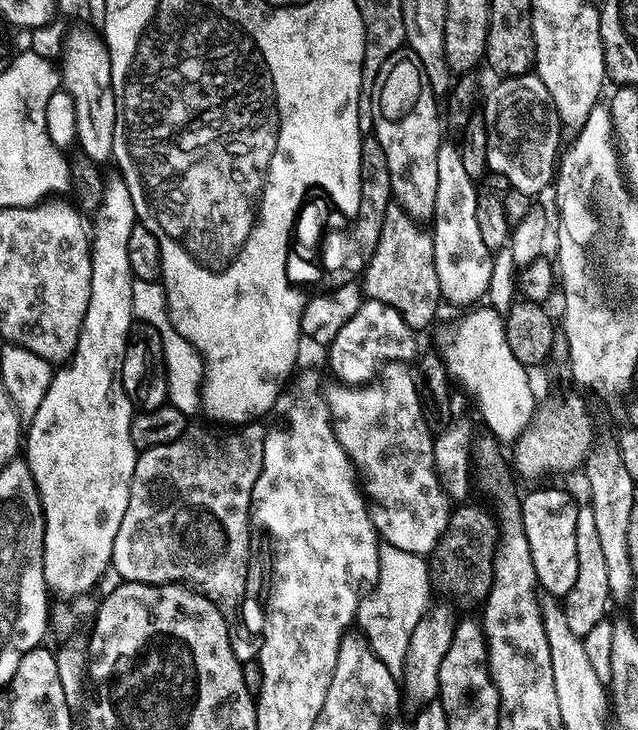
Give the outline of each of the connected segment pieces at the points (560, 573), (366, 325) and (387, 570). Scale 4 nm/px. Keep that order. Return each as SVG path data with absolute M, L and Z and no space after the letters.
M536 488L528 497L523 497L520 511L526 542L530 542L530 558L534 562L536 583L541 589L544 588L543 591L547 595L563 598L578 578L578 549L574 543L574 530L578 523L578 500L560 488Z
M365 299L354 318L338 330L331 344L327 345L326 352L333 374L340 379L337 381L348 386L363 386L377 375L376 364L415 361L418 356L416 336L417 333L404 321L402 314L398 314L398 310L377 300Z
M381 543L378 550L378 582L361 599L360 605L356 607L355 627L359 635L364 638L368 649L390 670L390 674L399 677L404 670L406 652L410 646L410 634L414 634L414 626L418 626L418 618L422 618L424 611L428 609L433 599L434 581L430 571L430 564L427 559L418 554L410 554L410 550L398 550L398 546Z

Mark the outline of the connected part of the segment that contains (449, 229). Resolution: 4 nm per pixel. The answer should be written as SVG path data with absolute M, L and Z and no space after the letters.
M448 140L443 141L438 150L437 159L437 193L435 195L434 212L432 223L434 228L430 230L434 242L435 272L438 274L439 290L441 297L456 306L475 305L479 303L488 292L490 278L493 270L493 253L486 248L481 237L478 221L476 219L476 208L479 197L477 183L472 180L463 167L459 147Z

